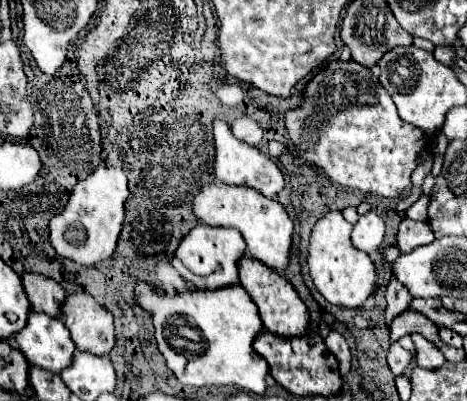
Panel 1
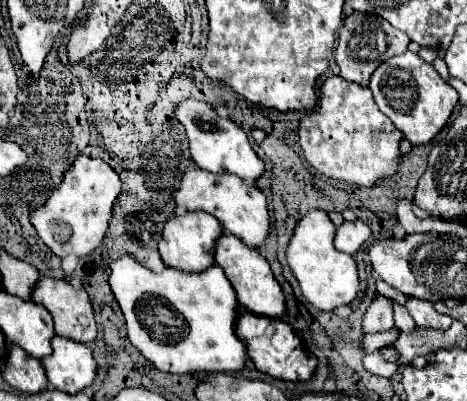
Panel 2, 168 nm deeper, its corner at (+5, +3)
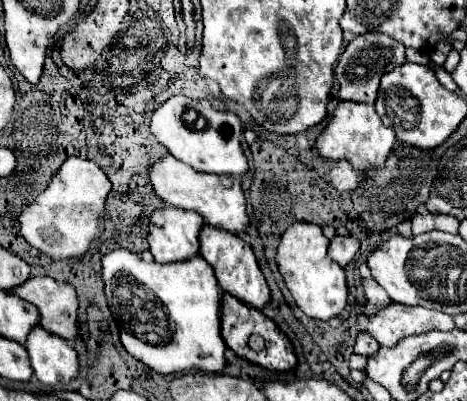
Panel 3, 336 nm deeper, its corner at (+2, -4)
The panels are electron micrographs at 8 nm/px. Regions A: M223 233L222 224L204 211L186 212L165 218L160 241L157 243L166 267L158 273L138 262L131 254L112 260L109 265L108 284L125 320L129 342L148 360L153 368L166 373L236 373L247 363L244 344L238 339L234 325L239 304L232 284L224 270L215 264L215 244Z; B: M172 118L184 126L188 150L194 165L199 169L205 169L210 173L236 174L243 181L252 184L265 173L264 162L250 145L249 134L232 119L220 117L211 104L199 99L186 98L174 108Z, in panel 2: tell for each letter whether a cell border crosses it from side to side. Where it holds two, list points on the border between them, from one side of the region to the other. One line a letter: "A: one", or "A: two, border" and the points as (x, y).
A: two, border (215, 264), (198, 272), (180, 271), (177, 268), (166, 266)
B: one

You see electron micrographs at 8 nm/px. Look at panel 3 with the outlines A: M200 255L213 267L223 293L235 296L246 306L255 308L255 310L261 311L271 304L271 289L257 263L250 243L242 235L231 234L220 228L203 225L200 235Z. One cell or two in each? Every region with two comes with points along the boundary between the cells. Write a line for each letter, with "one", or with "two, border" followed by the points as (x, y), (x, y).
A: one

